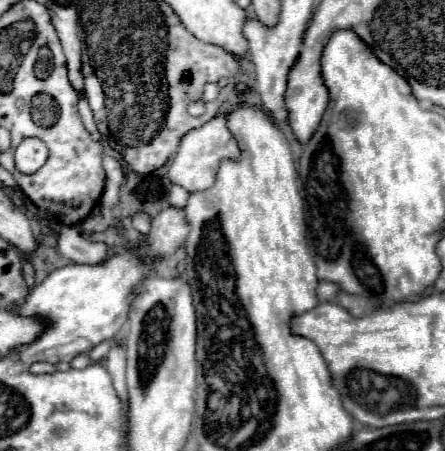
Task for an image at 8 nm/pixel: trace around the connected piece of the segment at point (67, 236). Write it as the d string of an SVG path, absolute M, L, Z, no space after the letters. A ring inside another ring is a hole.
M62 225L62 231L56 235L56 249L74 263L94 265L108 257L108 245L86 241L76 225Z

